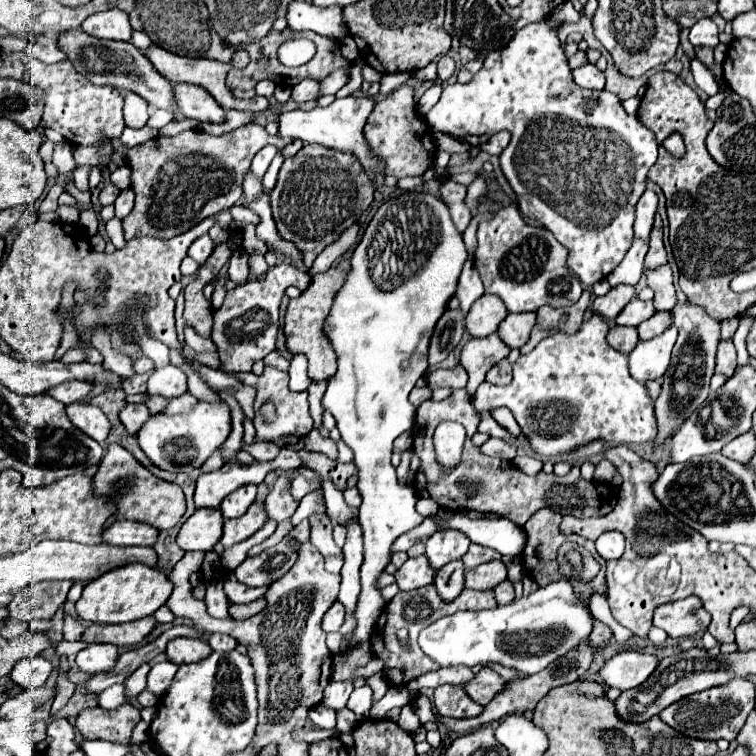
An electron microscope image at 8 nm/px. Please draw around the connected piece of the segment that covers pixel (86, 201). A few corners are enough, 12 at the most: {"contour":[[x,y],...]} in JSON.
{"contour":[[71,180],[65,190],[75,196],[81,208],[91,208],[91,194],[79,192]]}

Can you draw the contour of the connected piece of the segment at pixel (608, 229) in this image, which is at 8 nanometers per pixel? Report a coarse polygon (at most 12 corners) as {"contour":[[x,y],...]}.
{"contour":[[563,2],[445,86],[425,120],[501,130],[527,218],[593,286],[633,244],[659,144],[581,90]]}

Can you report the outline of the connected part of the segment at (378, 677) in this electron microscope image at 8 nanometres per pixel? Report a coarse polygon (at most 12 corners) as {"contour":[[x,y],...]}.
{"contour":[[383,672],[373,674],[367,684],[373,688],[375,702],[387,692]]}

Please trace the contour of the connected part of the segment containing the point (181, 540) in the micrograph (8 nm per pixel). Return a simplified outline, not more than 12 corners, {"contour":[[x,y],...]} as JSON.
{"contour":[[195,510],[181,526],[183,550],[209,552],[221,538],[221,510]]}

